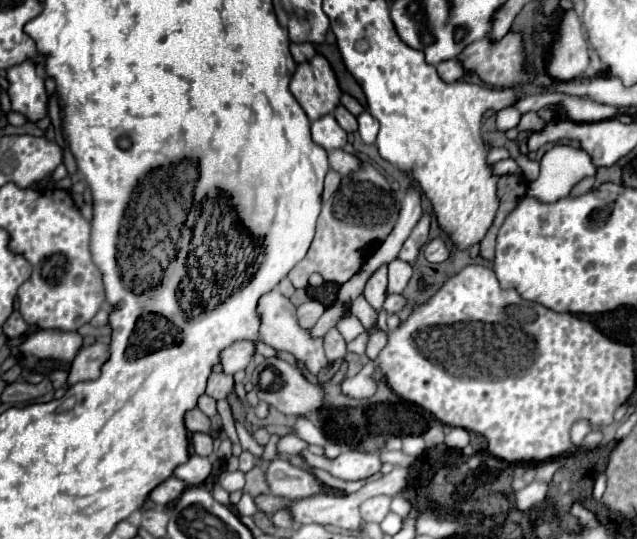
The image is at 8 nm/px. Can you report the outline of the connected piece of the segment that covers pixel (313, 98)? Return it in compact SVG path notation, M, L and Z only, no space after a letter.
M316 55L298 65L290 81L290 91L310 121L332 113L340 105L342 97L336 73L324 55Z

